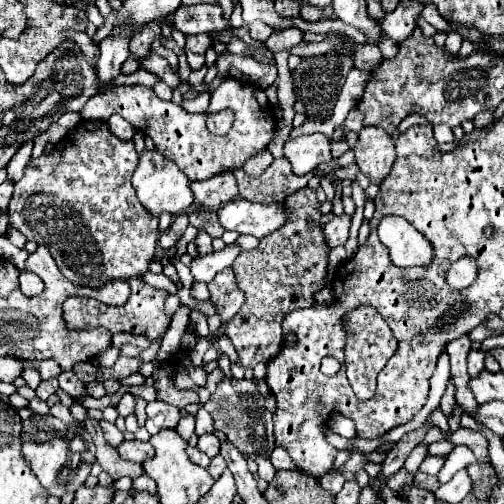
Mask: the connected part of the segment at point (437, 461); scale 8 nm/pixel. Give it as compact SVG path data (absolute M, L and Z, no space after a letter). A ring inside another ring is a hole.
M426 456L420 470L427 471L427 474L437 475L444 466L444 460L446 460L446 456Z

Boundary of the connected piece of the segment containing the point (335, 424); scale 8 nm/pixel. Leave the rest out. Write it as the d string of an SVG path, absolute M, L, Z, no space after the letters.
M333 413L329 420L328 426L340 436L346 439L353 439L357 437L355 424L349 418L346 418L337 413Z

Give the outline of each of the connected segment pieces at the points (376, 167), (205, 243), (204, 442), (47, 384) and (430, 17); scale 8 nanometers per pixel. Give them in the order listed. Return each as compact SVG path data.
M376 126L362 128L360 138L354 146L354 154L356 154L356 164L360 172L372 184L380 184L390 174L394 158L396 158L392 138Z
M198 232L198 236L194 238L194 244L196 244L196 248L198 248L198 252L200 252L202 256L212 252L212 238L210 238L206 232Z
M204 434L198 438L198 448L208 456L208 458L214 458L218 456L220 452L220 440L214 436L214 434Z
M52 378L52 380L44 380L38 388L38 398L40 400L48 400L48 396L52 396L54 392L58 390L58 380Z
M424 6L422 16L424 16L438 32L448 32L448 30L450 30L450 24L442 20L442 16L440 16L438 10L436 10L436 6Z

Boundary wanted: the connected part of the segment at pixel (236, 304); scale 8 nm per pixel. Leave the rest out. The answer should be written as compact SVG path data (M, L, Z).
M232 268L222 270L214 276L214 280L208 284L210 290L210 302L218 308L218 314L222 318L222 324L236 314L244 304L244 292L238 288L236 274Z

